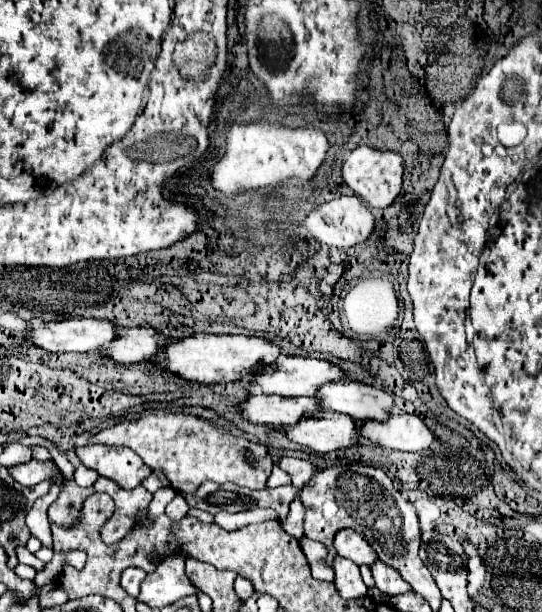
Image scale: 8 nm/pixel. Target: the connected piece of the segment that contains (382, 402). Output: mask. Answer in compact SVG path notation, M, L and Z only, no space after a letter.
M330 382L314 394L322 410L334 410L356 420L386 418L394 412L392 396L362 382Z

